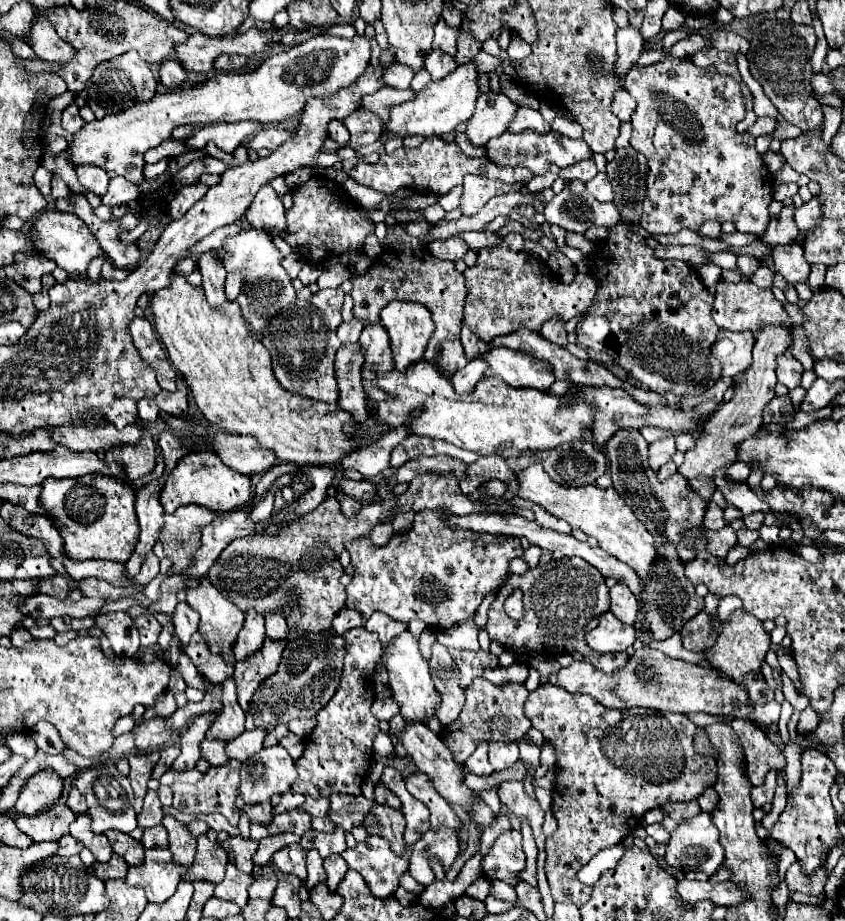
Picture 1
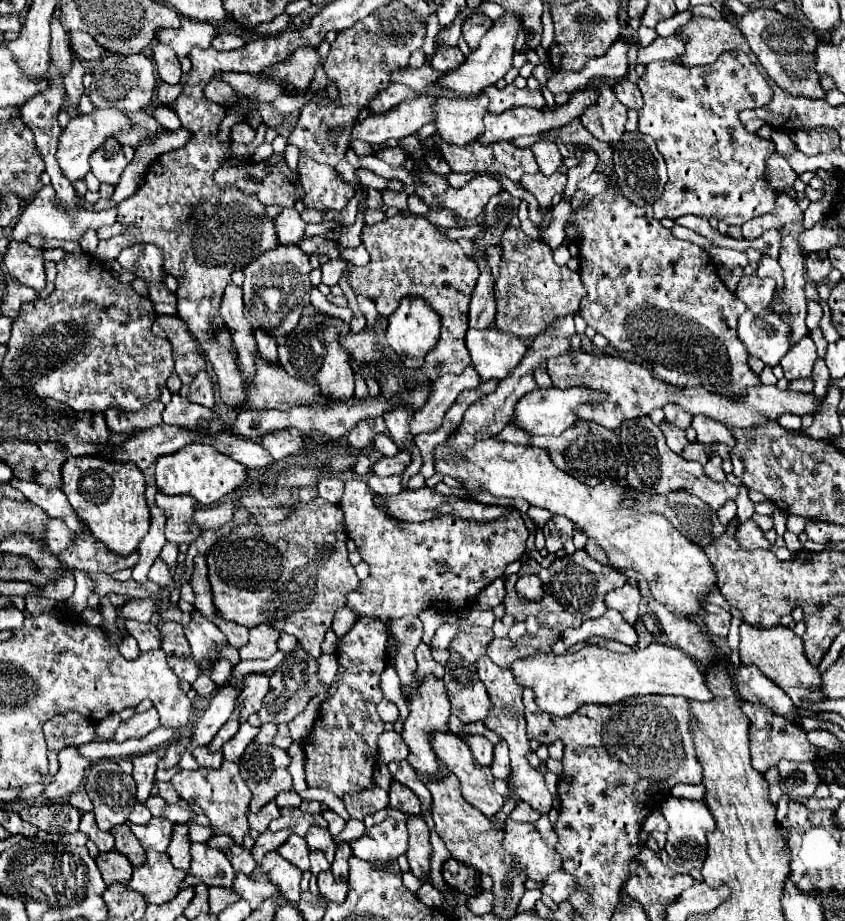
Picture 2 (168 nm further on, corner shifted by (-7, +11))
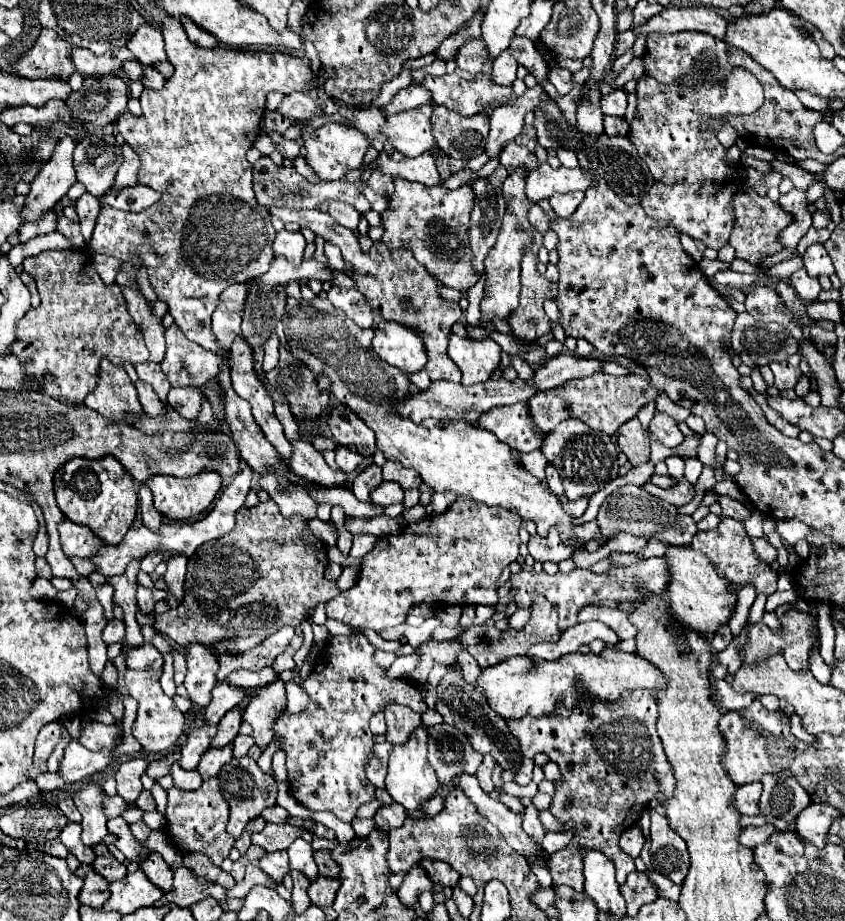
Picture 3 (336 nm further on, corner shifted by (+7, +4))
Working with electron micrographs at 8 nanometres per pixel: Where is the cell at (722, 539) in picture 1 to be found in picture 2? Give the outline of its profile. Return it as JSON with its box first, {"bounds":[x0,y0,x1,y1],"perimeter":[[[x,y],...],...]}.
{"bounds":[736,520,770,550],"perimeter":[[[752,520],[738,524],[736,542],[744,550],[756,550],[756,548],[768,548],[770,546],[770,542],[764,538],[764,532]]]}

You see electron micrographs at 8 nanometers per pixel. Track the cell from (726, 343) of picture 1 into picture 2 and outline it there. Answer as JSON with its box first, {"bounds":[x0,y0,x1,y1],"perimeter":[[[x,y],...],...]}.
{"bounds":[738,310,790,366],"perimeter":[[[746,310],[738,320],[738,338],[744,342],[748,356],[760,358],[766,366],[776,366],[790,350],[788,332],[790,328],[770,310],[764,310],[762,314]]]}

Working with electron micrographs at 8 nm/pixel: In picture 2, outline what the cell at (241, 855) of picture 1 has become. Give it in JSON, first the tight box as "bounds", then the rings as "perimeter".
{"bounds":[230,846,256,876],"perimeter":[[[242,846],[238,848],[238,854],[230,856],[230,862],[232,862],[234,870],[244,872],[244,874],[248,874],[248,876],[250,876],[250,874],[254,872],[254,868],[256,868],[256,860],[252,860],[252,852],[244,850]]]}

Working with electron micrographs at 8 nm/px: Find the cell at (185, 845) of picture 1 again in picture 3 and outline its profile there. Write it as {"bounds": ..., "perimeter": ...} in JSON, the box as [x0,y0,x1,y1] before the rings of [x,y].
{"bounds":[140,853,172,893],"perimeter":[[[150,853],[148,859],[144,863],[140,863],[140,869],[148,875],[148,879],[162,889],[164,893],[168,893],[172,889],[172,869],[168,867],[168,863],[162,859],[162,855],[158,853]]]}

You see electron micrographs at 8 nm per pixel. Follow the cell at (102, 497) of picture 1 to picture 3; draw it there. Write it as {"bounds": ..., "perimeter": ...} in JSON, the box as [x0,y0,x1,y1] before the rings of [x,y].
{"bounds":[54,455,138,545],"perimeter":[[[106,455],[102,459],[70,459],[54,475],[54,491],[62,513],[70,521],[90,527],[92,533],[106,545],[118,545],[136,519],[138,499],[134,481],[130,479],[130,473],[122,467],[122,463],[118,463],[118,459],[114,459],[112,455]]]}

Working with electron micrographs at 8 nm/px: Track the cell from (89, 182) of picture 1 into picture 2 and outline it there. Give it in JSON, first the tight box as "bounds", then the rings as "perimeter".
{"bounds":[90,138,128,184],"perimeter":[[[110,138],[96,152],[92,152],[92,156],[90,156],[90,170],[100,182],[118,184],[120,174],[122,174],[124,166],[128,164],[120,148],[122,148],[120,142]]]}

